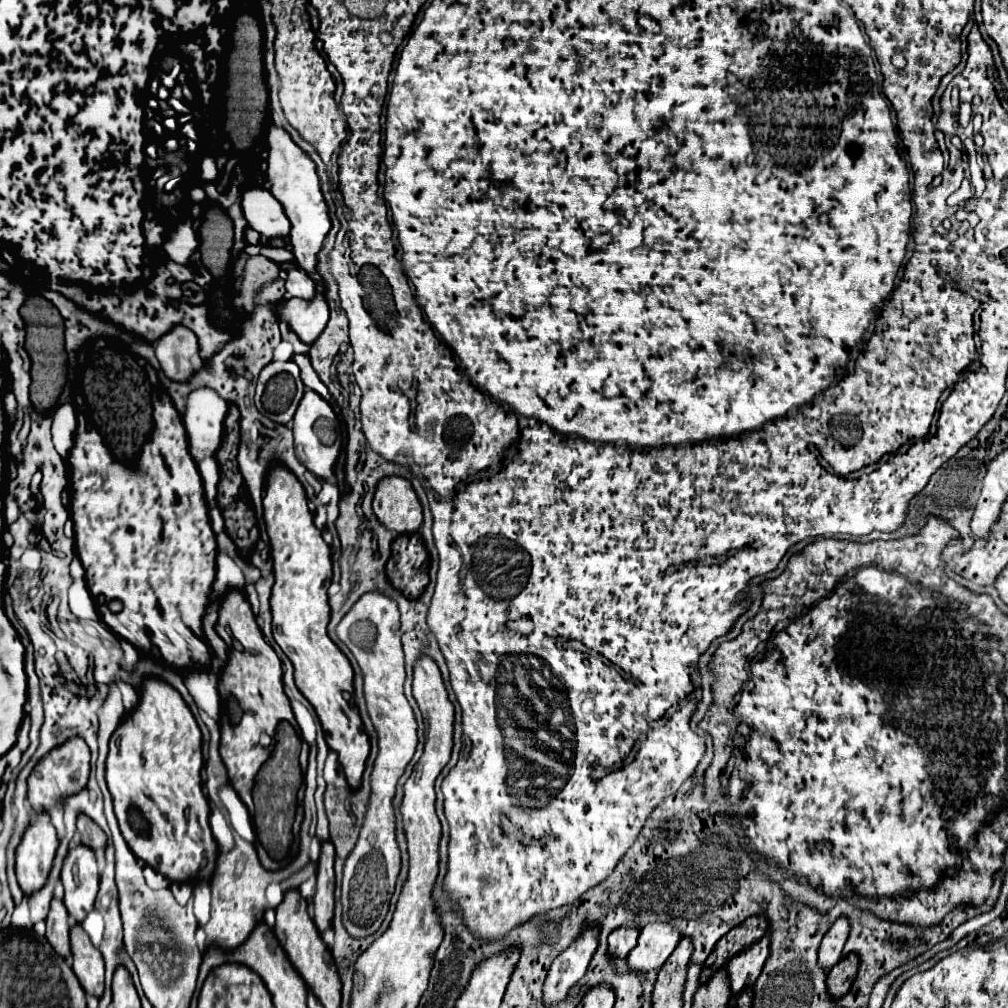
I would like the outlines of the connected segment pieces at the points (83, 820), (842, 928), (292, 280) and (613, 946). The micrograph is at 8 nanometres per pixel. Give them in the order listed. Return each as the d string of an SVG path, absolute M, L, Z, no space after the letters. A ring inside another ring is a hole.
M83 814L79 816L77 830L81 834L81 844L89 846L91 850L105 850L107 848L105 832L99 826L95 826L87 816L83 816Z
M839 916L837 922L823 936L819 948L819 964L823 968L831 968L841 960L841 950L847 942L847 936L849 936L849 920L845 916Z
M289 268L285 274L285 290L291 296L311 300L315 296L315 284L313 280L299 268Z
M627 922L627 926L619 926L619 930L613 930L609 934L609 952L613 958L625 958L637 944L641 926L635 926L635 922Z

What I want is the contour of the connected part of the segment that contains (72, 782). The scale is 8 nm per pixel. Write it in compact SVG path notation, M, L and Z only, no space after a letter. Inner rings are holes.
M69 738L63 746L51 750L29 776L29 802L33 812L51 812L65 798L81 792L89 778L89 748L81 738Z

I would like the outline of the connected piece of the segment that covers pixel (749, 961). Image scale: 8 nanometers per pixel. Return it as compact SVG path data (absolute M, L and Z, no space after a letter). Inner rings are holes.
M765 934L759 942L755 942L755 946L743 950L743 954L731 958L731 962L727 964L727 972L731 980L731 990L735 994L745 986L755 984L767 960L767 946L769 946L769 934Z

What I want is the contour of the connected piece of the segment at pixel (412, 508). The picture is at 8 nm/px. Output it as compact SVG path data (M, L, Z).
M387 476L377 482L373 510L379 522L397 534L415 532L423 522L421 502L411 482L401 476Z

